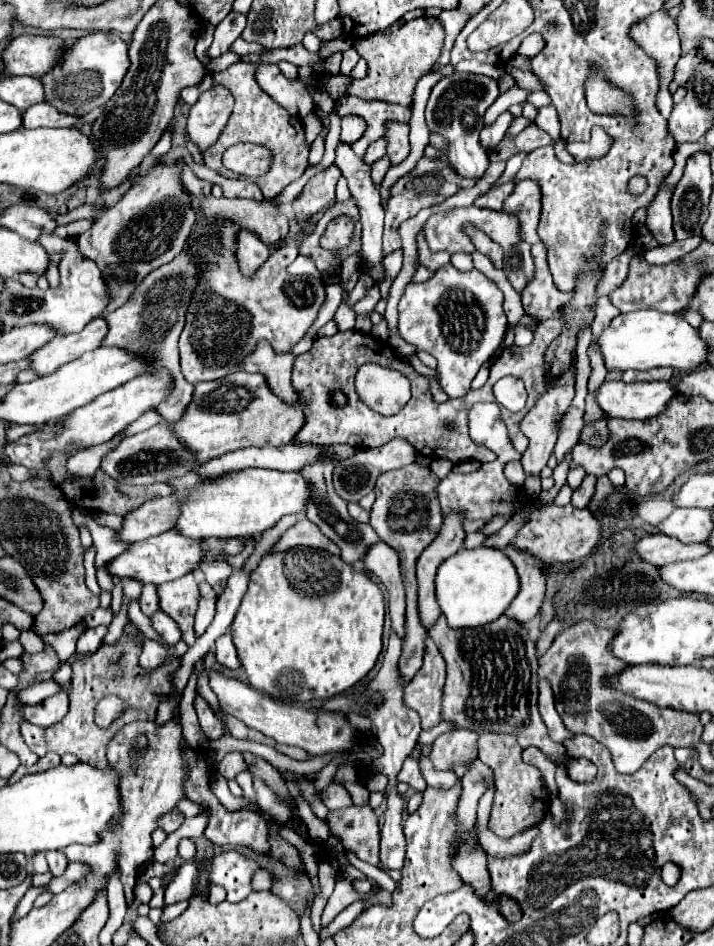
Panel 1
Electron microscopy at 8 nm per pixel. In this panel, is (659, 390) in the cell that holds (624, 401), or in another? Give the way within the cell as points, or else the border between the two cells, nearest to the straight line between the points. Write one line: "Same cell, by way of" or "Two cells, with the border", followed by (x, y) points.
Same cell, by way of (648, 394)

